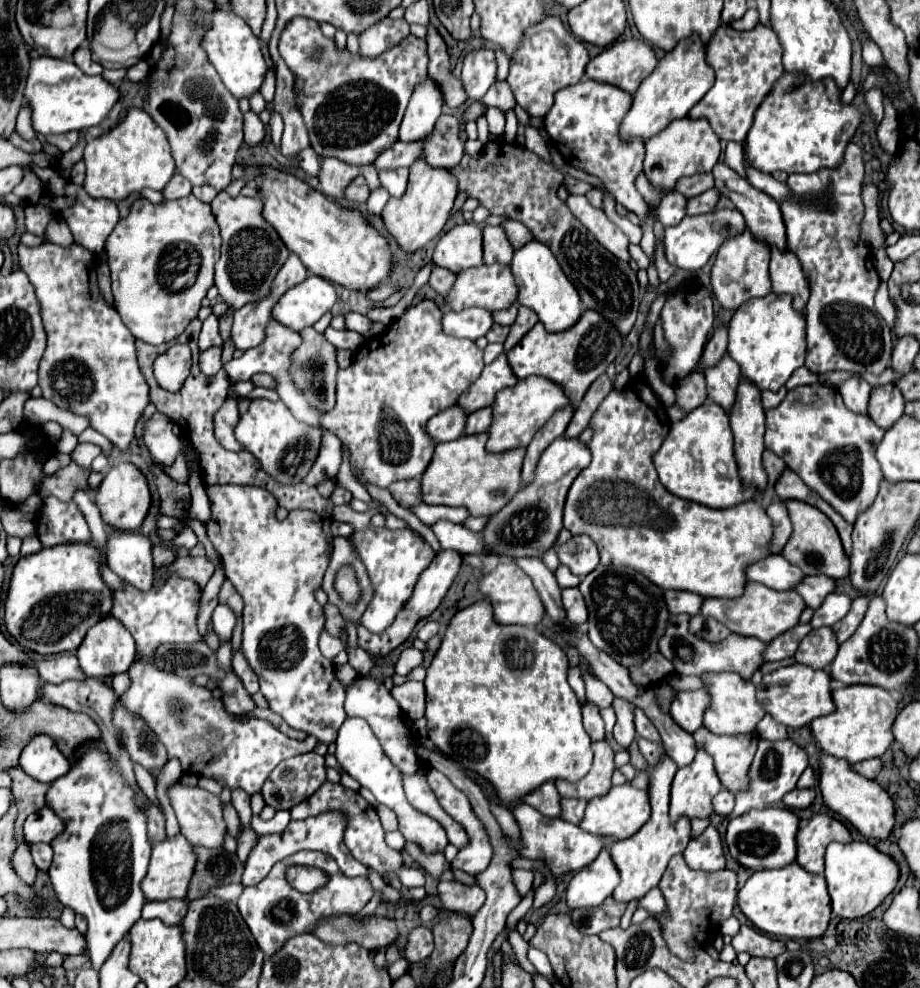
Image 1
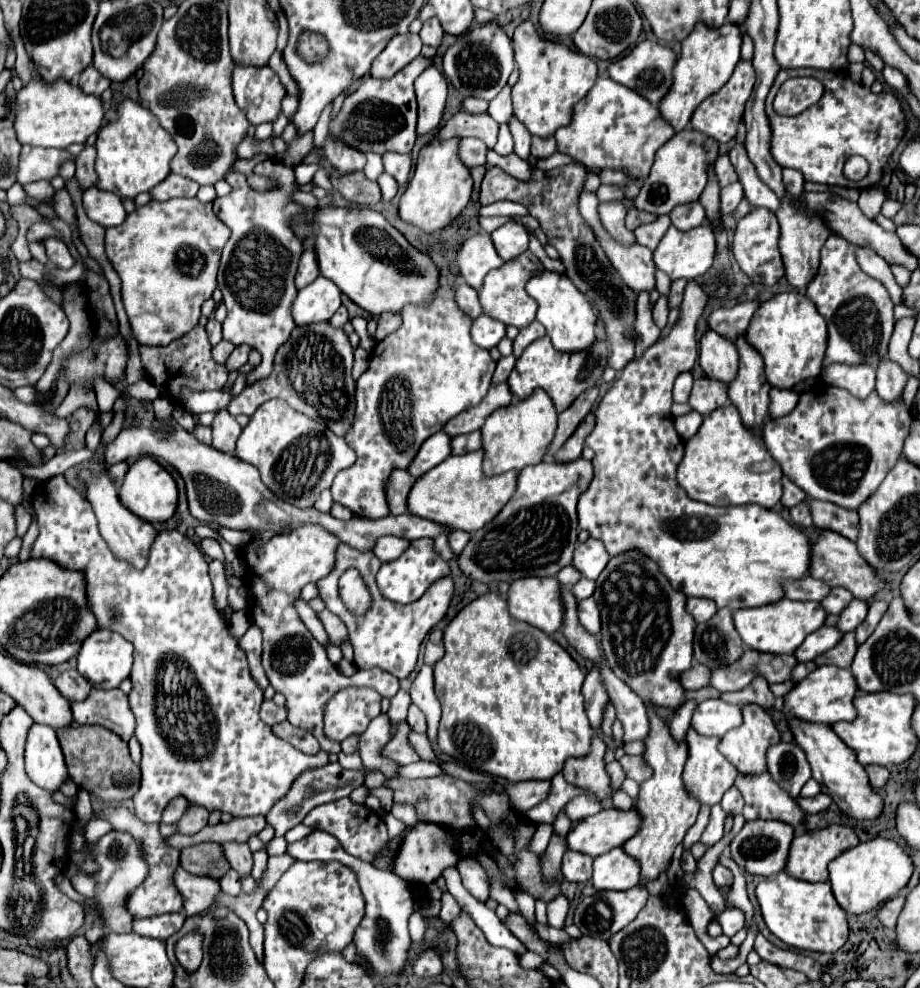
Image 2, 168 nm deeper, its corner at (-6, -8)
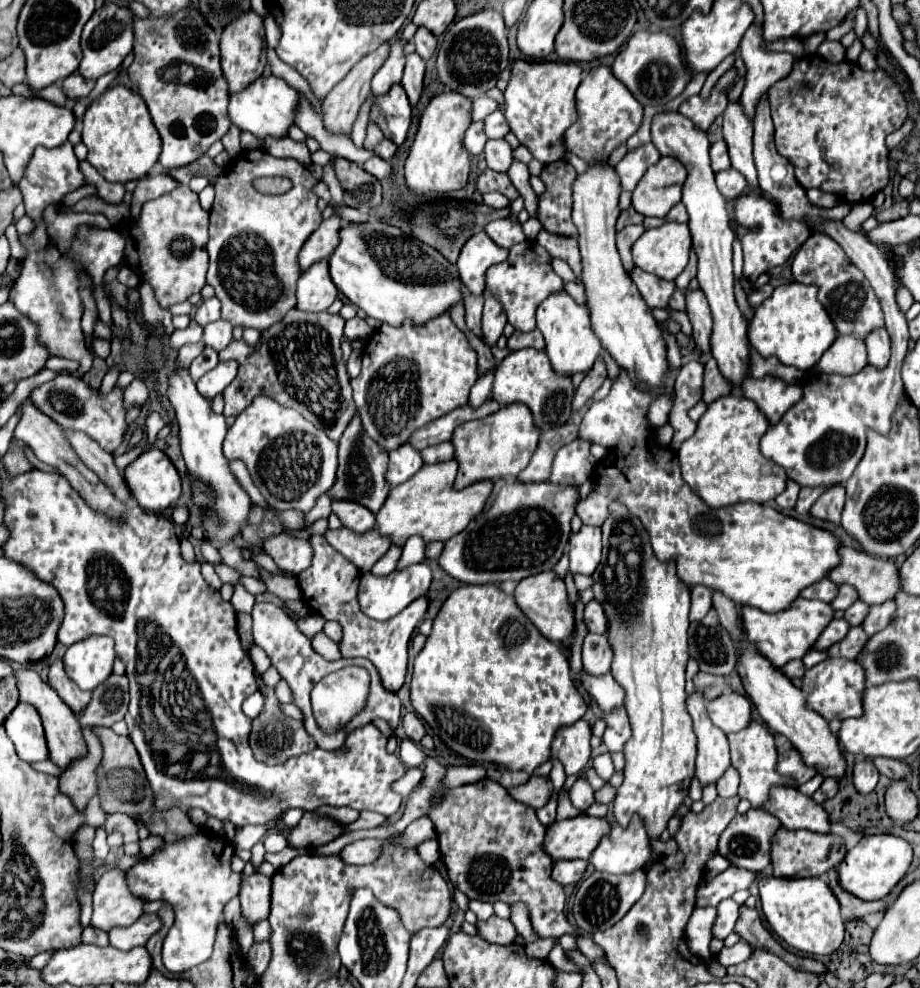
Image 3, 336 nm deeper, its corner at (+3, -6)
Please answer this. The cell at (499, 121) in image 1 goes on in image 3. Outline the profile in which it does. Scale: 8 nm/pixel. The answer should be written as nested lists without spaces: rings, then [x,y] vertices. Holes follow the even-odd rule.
[[[504,139],[488,141],[484,147],[484,155],[486,155],[486,163],[490,169],[506,173],[512,161],[512,147]]]

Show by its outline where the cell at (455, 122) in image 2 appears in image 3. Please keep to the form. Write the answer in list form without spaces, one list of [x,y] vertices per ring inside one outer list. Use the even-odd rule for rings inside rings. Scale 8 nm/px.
[[[494,111],[484,119],[484,135],[488,139],[502,139],[508,133],[508,125],[504,121],[504,113],[502,111]]]

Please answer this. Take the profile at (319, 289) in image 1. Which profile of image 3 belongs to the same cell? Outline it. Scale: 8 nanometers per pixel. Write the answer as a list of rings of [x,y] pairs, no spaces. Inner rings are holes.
[[[328,259],[316,263],[310,271],[304,271],[298,279],[296,289],[296,309],[300,311],[326,311],[338,297],[338,289],[334,287],[328,275]]]

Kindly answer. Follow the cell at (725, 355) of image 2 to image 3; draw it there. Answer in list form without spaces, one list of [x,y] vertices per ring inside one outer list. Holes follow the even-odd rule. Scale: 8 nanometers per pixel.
[[[686,291],[686,313],[692,323],[692,339],[700,353],[710,353],[710,337],[712,337],[712,313],[704,293]]]

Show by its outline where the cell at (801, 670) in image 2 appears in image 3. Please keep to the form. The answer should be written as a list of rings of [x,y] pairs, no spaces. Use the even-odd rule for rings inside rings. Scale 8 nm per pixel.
[[[810,649],[804,657],[802,657],[802,663],[804,663],[804,667],[806,669],[810,669],[810,667],[814,667],[816,663],[820,663],[820,661],[824,661],[826,659],[826,653],[824,651],[816,651],[816,649]]]

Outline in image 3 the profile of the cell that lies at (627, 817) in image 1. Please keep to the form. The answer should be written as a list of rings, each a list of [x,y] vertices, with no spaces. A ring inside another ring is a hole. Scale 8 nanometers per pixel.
[[[578,815],[572,819],[556,821],[546,831],[544,849],[550,853],[552,861],[588,859],[610,829],[612,825],[604,817]]]

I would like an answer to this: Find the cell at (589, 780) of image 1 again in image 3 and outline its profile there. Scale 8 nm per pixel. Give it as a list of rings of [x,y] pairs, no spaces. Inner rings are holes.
[[[580,719],[568,729],[560,729],[556,741],[552,743],[552,757],[556,757],[562,765],[566,775],[578,775],[586,769],[590,761],[590,725]]]

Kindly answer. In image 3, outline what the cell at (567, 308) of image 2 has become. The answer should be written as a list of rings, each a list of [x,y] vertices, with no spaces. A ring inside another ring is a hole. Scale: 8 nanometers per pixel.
[[[556,291],[538,305],[536,327],[544,335],[544,341],[546,341],[544,351],[550,357],[550,363],[556,369],[556,373],[574,375],[578,371],[588,371],[594,365],[594,361],[602,349],[596,333],[592,331],[588,307],[578,305],[566,291]]]

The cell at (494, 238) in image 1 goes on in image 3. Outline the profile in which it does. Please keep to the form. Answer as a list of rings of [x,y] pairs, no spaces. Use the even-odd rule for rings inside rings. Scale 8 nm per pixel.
[[[496,219],[490,221],[484,229],[488,233],[488,237],[502,249],[510,249],[512,245],[524,241],[524,233],[522,233],[522,225],[520,223],[512,223],[510,219]]]

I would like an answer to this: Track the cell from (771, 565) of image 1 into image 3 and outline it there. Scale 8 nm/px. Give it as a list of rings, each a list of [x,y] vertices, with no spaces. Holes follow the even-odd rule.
[[[822,577],[820,581],[816,581],[810,587],[806,587],[800,593],[800,597],[804,597],[804,599],[820,599],[824,603],[830,603],[832,597],[836,595],[836,589],[838,589],[838,585],[834,585],[828,577]]]

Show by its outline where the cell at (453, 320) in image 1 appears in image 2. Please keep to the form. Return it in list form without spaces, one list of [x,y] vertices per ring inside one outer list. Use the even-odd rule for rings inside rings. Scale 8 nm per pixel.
[[[481,315],[479,319],[473,321],[471,337],[479,347],[493,349],[505,337],[505,325],[497,323],[497,319],[489,319],[487,315]]]

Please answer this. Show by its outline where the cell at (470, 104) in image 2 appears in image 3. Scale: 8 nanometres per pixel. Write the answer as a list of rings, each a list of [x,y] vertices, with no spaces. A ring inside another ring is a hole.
[[[480,97],[480,99],[474,99],[472,101],[472,109],[470,109],[470,117],[472,121],[482,121],[488,113],[496,111],[496,101],[492,101],[490,97]]]

